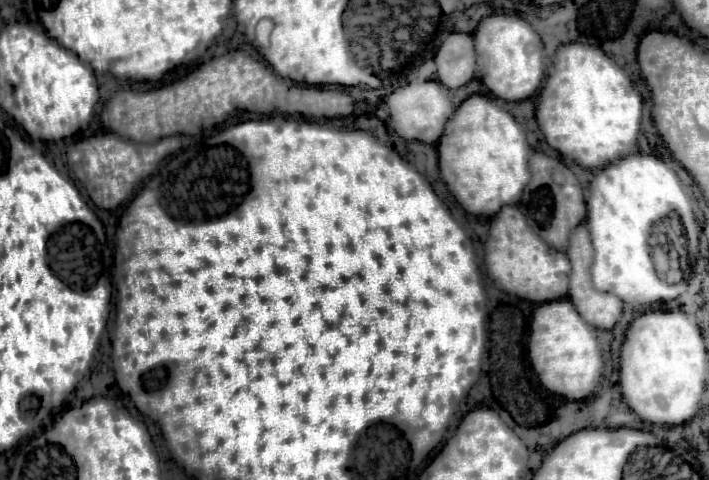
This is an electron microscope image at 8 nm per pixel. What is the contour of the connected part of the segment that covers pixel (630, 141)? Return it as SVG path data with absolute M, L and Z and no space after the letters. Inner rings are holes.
M569 42L557 48L553 74L541 90L535 116L547 144L589 170L639 152L641 94L599 46Z

